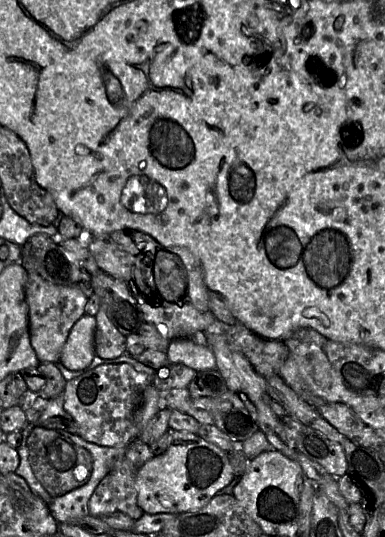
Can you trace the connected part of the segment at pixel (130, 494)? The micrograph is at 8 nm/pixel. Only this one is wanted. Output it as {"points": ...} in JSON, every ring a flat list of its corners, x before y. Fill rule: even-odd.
{"points":[[124,457,110,471,112,473,112,488,117,497,117,511,125,513,135,521,144,514,137,504,135,488,137,470,138,468]]}

